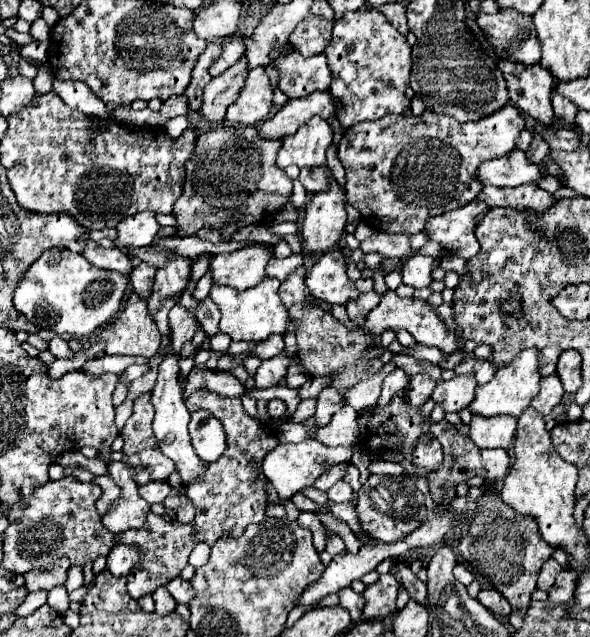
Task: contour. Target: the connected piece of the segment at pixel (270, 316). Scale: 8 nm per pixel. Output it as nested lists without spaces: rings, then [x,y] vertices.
[[[266,278],[262,284],[248,290],[224,288],[214,284],[210,290],[210,298],[216,302],[216,306],[222,312],[220,330],[226,332],[232,340],[256,340],[256,342],[266,340],[270,334],[284,334],[288,308],[284,308],[284,302],[278,296],[278,288],[280,282],[276,278]]]

